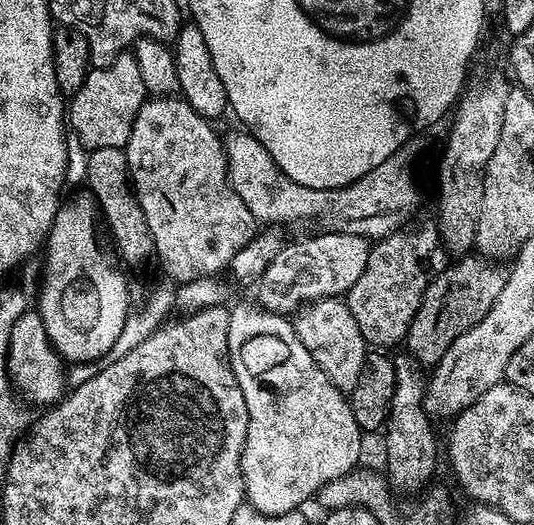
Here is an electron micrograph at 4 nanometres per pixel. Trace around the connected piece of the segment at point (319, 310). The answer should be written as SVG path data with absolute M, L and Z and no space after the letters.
M336 296L323 297L304 305L292 317L291 323L299 342L307 346L307 354L315 358L319 370L323 370L323 374L327 374L329 381L341 392L350 392L359 380L359 370L363 368L367 345L348 303Z

